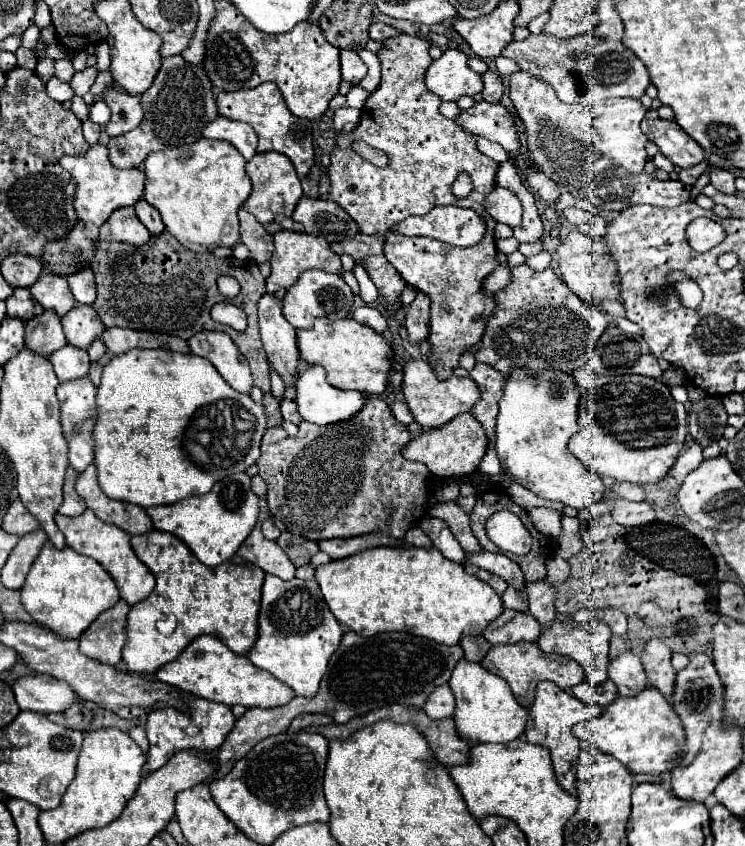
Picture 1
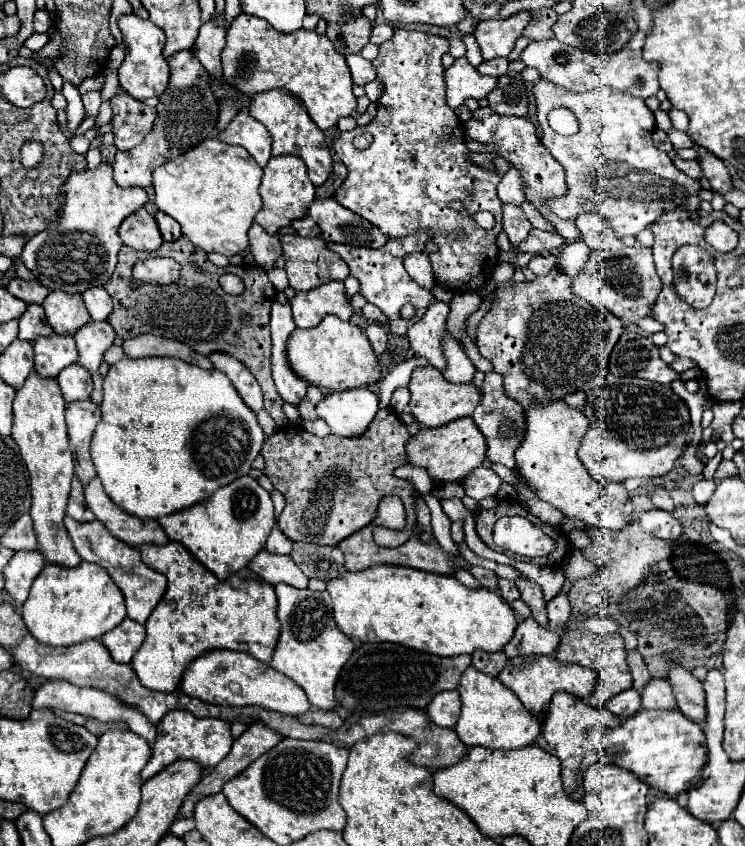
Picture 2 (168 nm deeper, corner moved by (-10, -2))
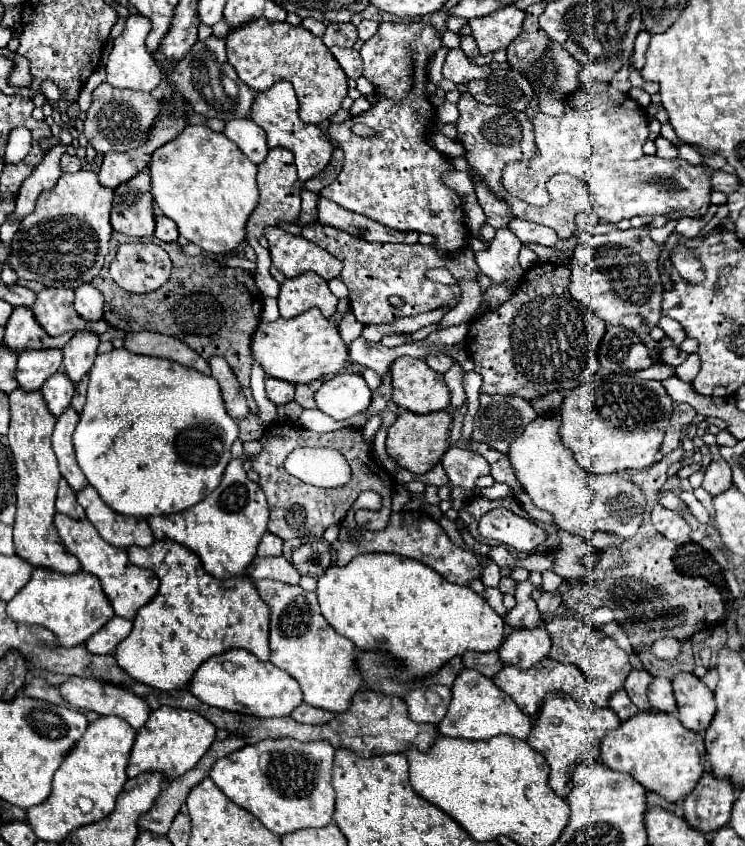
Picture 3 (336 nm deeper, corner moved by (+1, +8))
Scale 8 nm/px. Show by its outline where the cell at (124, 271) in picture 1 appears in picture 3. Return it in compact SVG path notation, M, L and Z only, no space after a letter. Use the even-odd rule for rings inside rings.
M121 233L111 235L109 243L109 255L105 259L105 265L91 283L103 293L105 297L105 313L103 319L111 327L123 325L123 329L131 331L157 331L169 337L177 337L185 341L191 349L201 353L205 359L211 355L221 355L227 359L227 363L233 367L233 373L237 375L243 393L247 397L251 413L259 413L257 403L251 395L249 387L249 375L251 375L251 339L261 323L261 309L263 309L263 297L255 285L255 279L245 269L233 269L233 267L221 267L215 259L197 255L189 257L181 251L179 243L165 243L157 237L153 237L153 243L163 247L171 261L173 271L169 281L151 293L129 293L125 289L119 289L115 281L109 277L109 263L115 257L115 251L121 243L137 243L139 239L129 239ZM127 317L127 319L123 319ZM127 321L127 323L125 323Z

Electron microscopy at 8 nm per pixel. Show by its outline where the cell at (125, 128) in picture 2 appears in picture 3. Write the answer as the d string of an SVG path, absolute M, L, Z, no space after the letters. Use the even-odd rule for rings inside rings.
M101 83L93 91L93 105L87 111L83 131L97 153L129 151L147 139L147 133L149 133L157 113L159 113L159 101L153 99L151 93L131 91L131 89L121 91L121 89L107 85L107 83Z

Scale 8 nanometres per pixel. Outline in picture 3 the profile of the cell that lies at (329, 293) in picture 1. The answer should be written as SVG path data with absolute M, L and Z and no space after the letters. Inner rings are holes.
M303 273L297 279L285 279L277 297L279 313L285 319L297 317L311 307L319 307L325 317L337 311L337 297L331 293L327 281L317 273Z

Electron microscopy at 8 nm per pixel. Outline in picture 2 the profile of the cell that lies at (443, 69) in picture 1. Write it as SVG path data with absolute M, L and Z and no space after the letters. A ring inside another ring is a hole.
M466 57L456 59L454 65L446 69L444 79L446 79L446 87L448 87L446 103L452 109L460 107L464 103L464 99L468 99L468 97L474 97L474 99L486 97L498 83L496 77L480 75Z

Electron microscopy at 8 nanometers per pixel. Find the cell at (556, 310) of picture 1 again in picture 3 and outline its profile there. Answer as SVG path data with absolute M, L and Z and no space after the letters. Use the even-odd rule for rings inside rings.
M559 263L543 265L539 271L537 267L525 271L523 275L523 287L505 303L501 303L497 309L489 309L469 323L469 335L467 335L467 349L473 357L475 371L483 377L481 393L487 395L519 395L525 401L533 401L537 397L543 397L551 391L571 391L577 385L589 381L599 371L599 361L595 357L599 341L605 335L605 321L601 321L593 309L583 307L579 301L575 301L567 289L569 285L569 267ZM547 299L553 301L555 311L547 311L541 307Z

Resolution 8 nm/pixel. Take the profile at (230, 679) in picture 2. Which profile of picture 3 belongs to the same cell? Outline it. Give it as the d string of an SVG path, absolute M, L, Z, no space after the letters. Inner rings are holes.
M229 649L201 663L189 681L189 691L207 705L249 713L255 717L285 717L303 703L299 683L289 673L281 671L269 661L261 663L245 649Z

